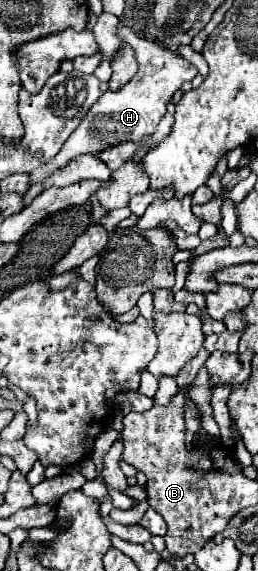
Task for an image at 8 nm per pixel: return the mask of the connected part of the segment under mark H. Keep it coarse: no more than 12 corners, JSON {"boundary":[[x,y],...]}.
{"boundary":[[119,26],[138,73],[104,91],[30,185],[72,159],[154,133],[166,101],[198,73]]}

